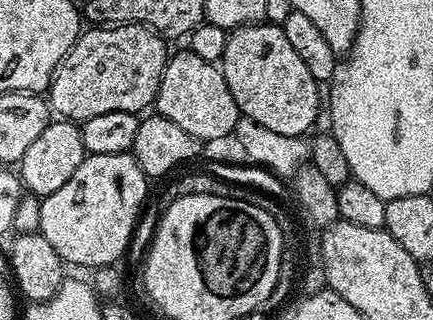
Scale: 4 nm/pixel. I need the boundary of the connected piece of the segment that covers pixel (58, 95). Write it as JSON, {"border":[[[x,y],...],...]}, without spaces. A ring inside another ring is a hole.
{"border":[[[115,24],[112,26],[89,26],[77,37],[71,50],[53,72],[53,80],[47,89],[47,103],[62,120],[80,122],[96,118],[98,114],[111,114],[114,110],[144,113],[145,107],[157,98],[159,82],[163,78],[165,64],[171,55],[164,36],[146,28],[144,24]]]}

